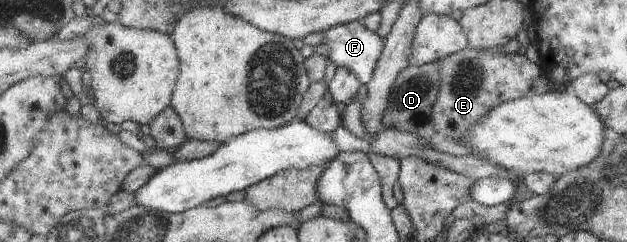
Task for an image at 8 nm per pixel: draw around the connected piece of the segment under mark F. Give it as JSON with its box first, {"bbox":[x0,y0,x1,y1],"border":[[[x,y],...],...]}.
{"bbox":[323,21,385,86],"border":[[[361,21],[332,27],[324,32],[323,37],[323,44],[330,51],[330,61],[337,68],[351,70],[362,84],[368,86],[384,52],[385,39],[367,30]]]}

